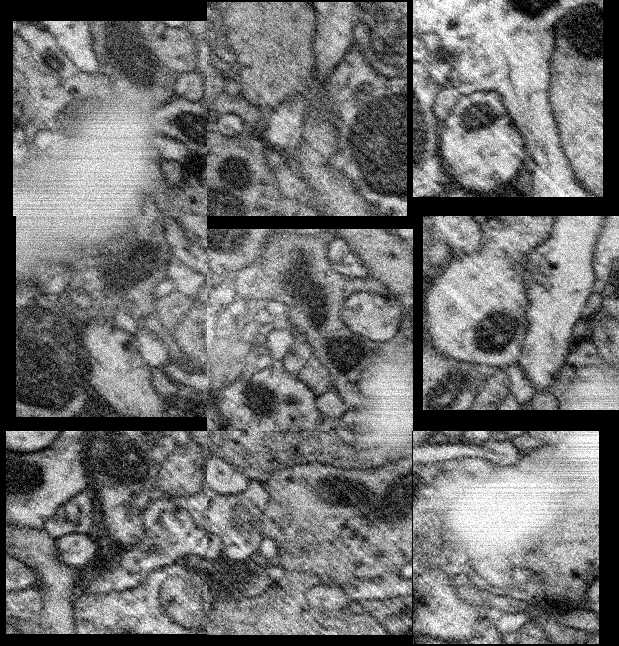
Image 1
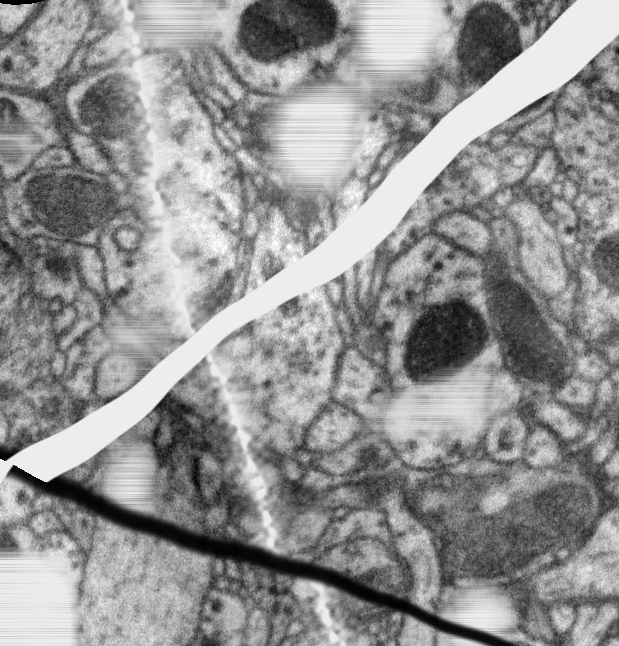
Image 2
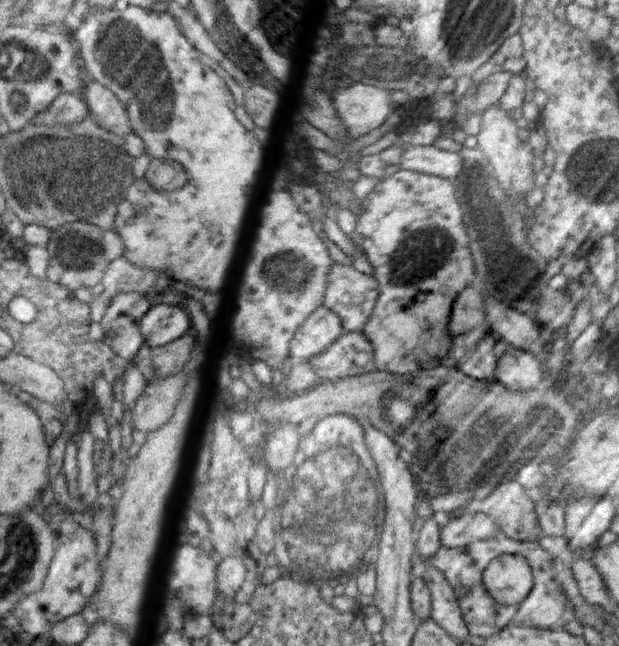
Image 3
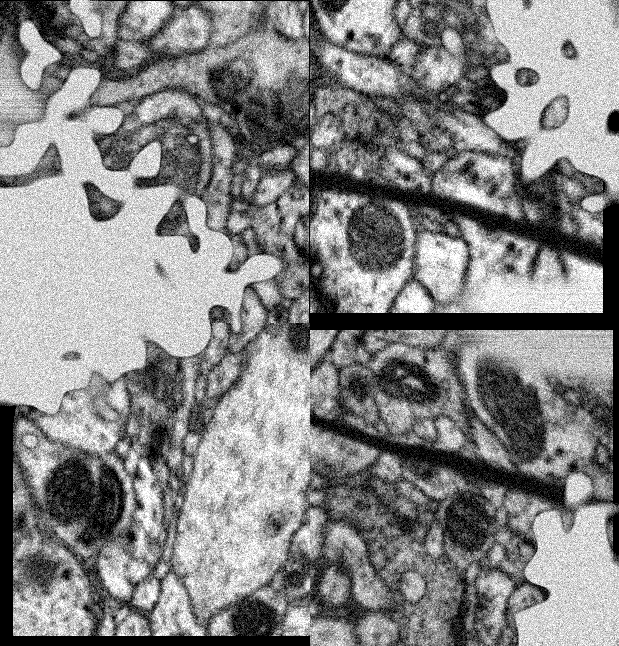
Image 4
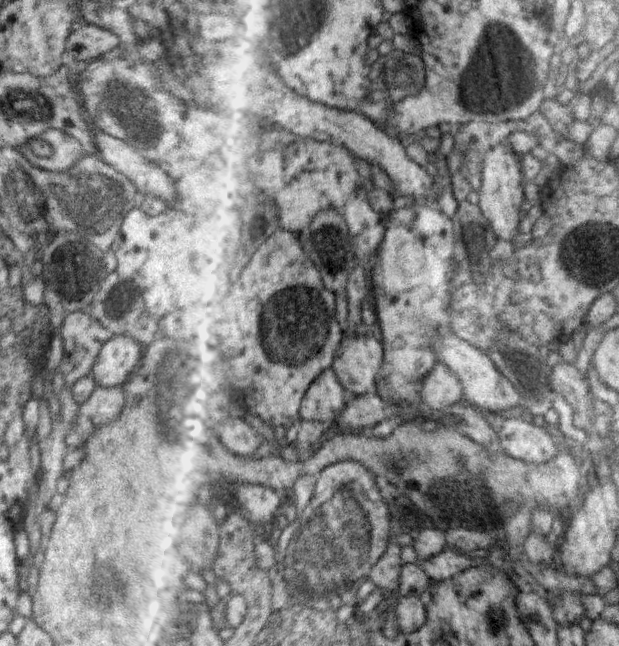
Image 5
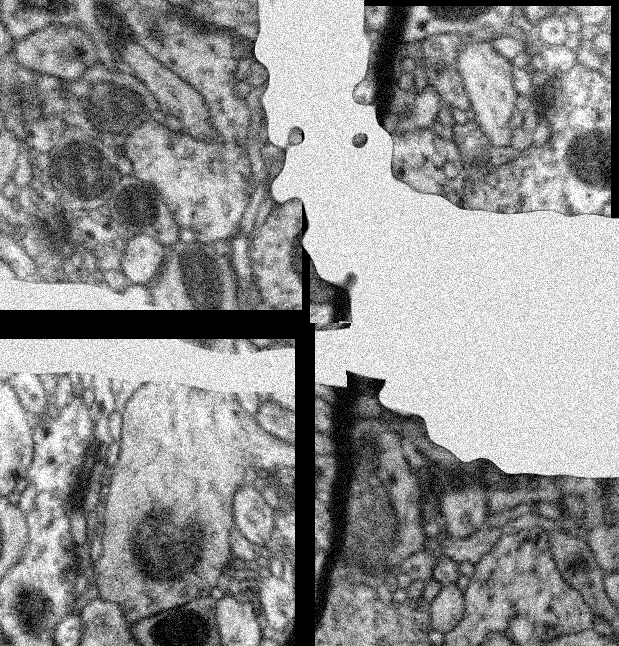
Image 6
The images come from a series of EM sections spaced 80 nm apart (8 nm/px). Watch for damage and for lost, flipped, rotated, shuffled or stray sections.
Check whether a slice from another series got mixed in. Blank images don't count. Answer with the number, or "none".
1

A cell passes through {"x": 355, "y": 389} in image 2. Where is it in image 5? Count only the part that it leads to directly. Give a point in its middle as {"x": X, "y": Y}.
{"x": 358, "y": 363}

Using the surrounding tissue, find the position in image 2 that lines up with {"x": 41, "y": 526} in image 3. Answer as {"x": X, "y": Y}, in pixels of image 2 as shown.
{"x": 28, "y": 532}

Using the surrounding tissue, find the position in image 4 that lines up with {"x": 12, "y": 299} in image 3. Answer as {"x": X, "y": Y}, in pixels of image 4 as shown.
{"x": 401, "y": 578}

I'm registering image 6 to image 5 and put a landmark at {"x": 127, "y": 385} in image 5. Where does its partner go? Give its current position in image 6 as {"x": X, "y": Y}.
{"x": 158, "y": 286}

